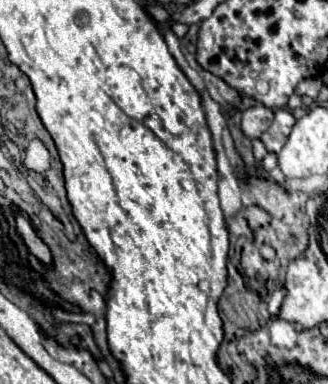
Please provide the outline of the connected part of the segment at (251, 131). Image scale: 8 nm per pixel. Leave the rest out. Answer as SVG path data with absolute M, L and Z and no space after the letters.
M257 104L257 106L243 112L241 130L249 140L257 140L269 128L271 120L273 120L273 112L267 106Z

